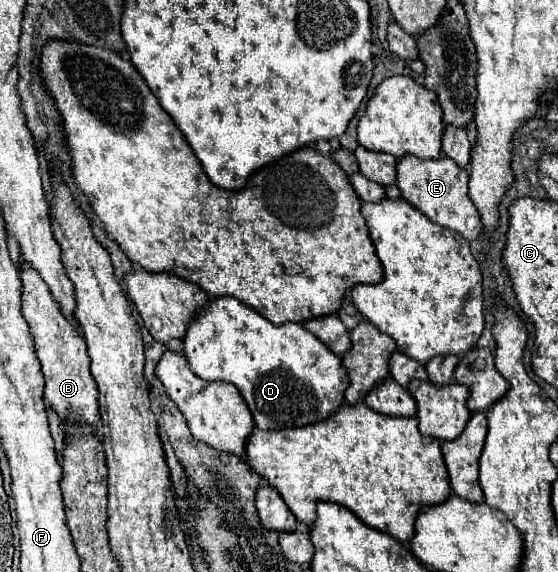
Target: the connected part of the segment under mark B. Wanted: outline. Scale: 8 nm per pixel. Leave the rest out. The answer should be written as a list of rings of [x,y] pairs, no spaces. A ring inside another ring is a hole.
[[[20,258],[20,280],[22,280],[22,316],[30,324],[34,344],[36,344],[36,354],[42,366],[42,374],[46,380],[44,386],[44,398],[52,404],[52,408],[60,414],[62,420],[84,420],[86,424],[90,422],[92,426],[98,424],[100,412],[98,412],[98,386],[90,374],[90,358],[86,352],[86,342],[84,336],[78,332],[76,326],[72,326],[54,296],[50,294],[46,282],[40,278],[32,266],[24,258]]]

